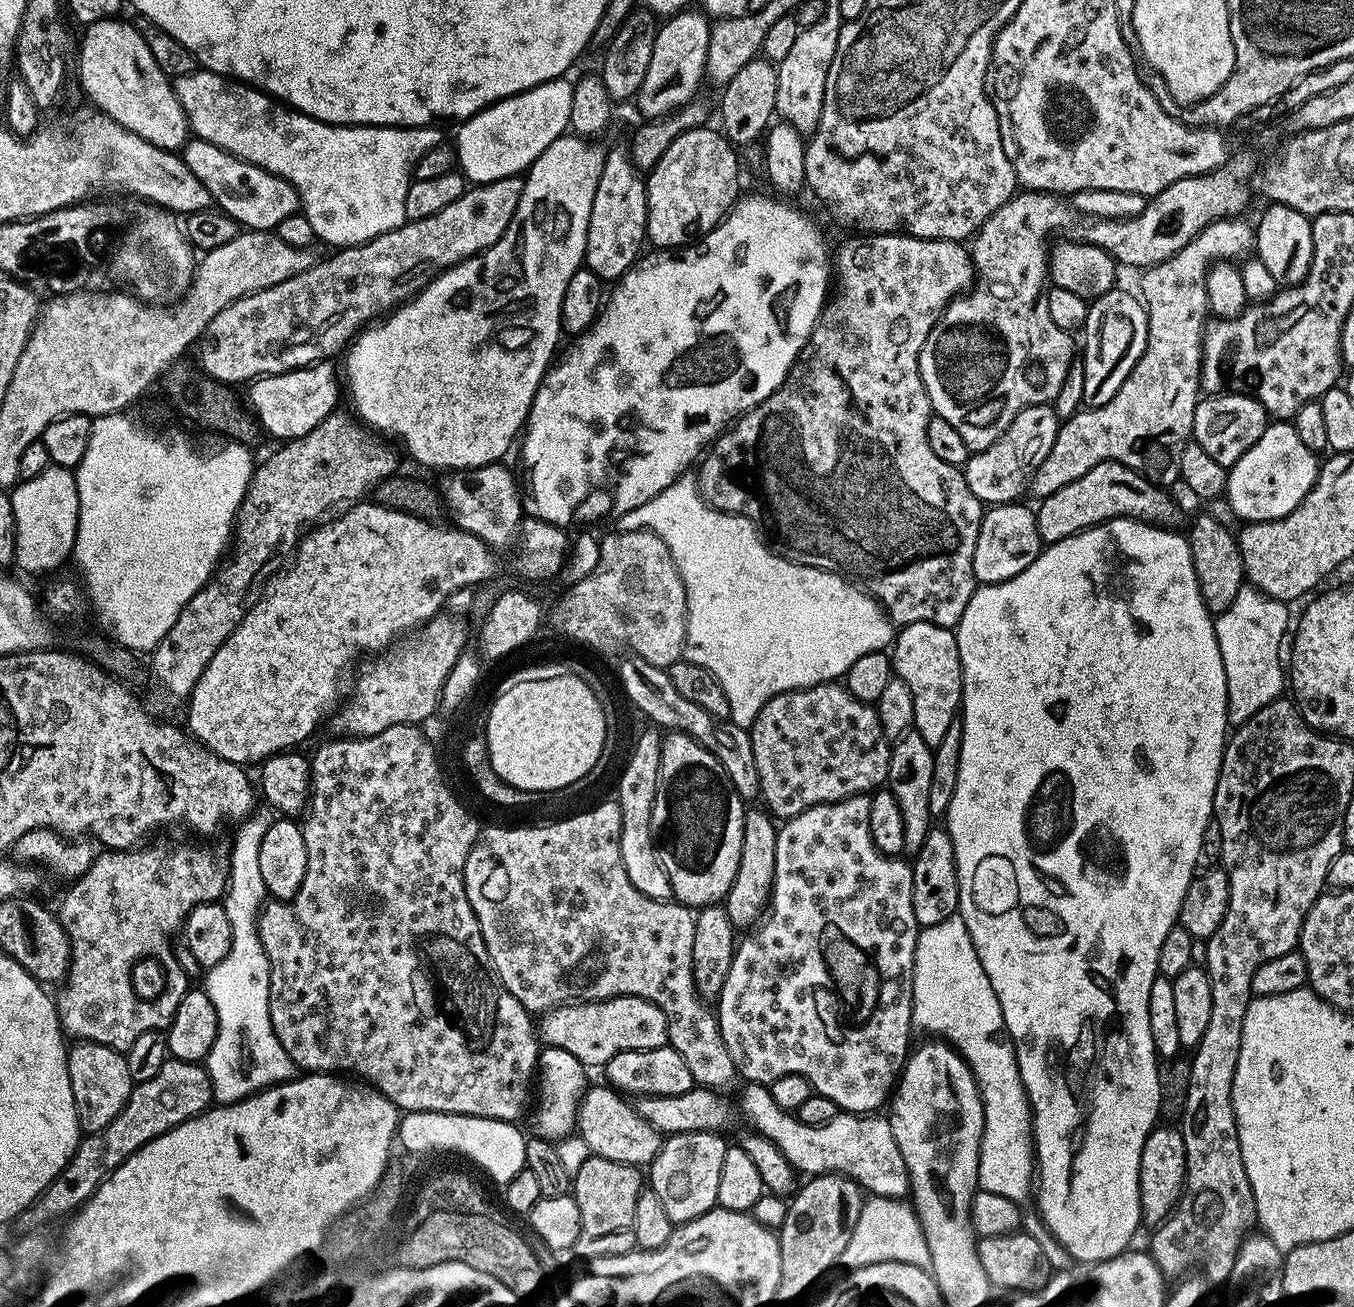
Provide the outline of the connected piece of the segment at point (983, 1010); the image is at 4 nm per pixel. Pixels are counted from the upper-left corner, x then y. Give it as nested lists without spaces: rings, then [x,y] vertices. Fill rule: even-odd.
[[[959,914],[939,926],[930,926],[921,931],[916,951],[914,970],[914,1006],[912,1018],[917,1029],[937,1032],[955,1048],[968,1062],[968,1067],[976,1075],[980,1085],[980,1095],[984,1097],[984,1141],[980,1151],[980,1188],[990,1194],[1002,1194],[1014,1203],[1023,1205],[1024,1199],[1034,1192],[1034,1129],[1032,1127],[1032,1105],[1028,1102],[1028,1092],[1024,1089],[1022,1074],[1016,1057],[1016,1044],[1006,1035],[1002,1006],[982,962],[974,942],[966,930],[966,922]]]

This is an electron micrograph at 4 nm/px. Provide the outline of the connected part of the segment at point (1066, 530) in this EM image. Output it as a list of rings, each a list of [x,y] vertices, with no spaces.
[[[1117,460],[1094,466],[1086,478],[1070,482],[1058,494],[1046,498],[1039,505],[1036,521],[1040,538],[1045,545],[1051,546],[1071,536],[1079,536],[1092,528],[1099,528],[1111,520],[1138,520],[1153,526],[1163,525],[1174,511],[1171,495],[1161,485],[1152,483],[1140,473],[1122,466]]]

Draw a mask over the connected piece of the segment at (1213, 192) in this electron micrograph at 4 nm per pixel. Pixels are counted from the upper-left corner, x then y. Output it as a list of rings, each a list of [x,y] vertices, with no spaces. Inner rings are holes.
[[[1228,166],[1221,167],[1210,174],[1204,176],[1196,176],[1190,179],[1183,179],[1182,182],[1175,183],[1174,186],[1168,187],[1156,197],[1153,197],[1147,204],[1146,210],[1138,218],[1125,218],[1122,220],[1104,220],[1094,216],[1088,216],[1084,212],[1080,212],[1072,205],[1068,210],[1068,218],[1062,216],[1060,224],[1052,224],[1050,228],[1042,228],[1042,218],[1040,212],[1034,212],[1034,226],[1026,228],[1026,236],[1030,240],[1030,246],[1034,246],[1034,252],[1045,252],[1047,243],[1045,240],[1051,239],[1054,235],[1066,235],[1066,238],[1073,238],[1075,241],[1094,245],[1110,253],[1117,263],[1130,266],[1132,268],[1140,268],[1139,270],[1147,270],[1153,266],[1157,266],[1164,262],[1169,262],[1173,258],[1183,253],[1183,250],[1197,239],[1203,232],[1211,229],[1212,224],[1234,218],[1246,211],[1252,202],[1249,181],[1243,177],[1233,174]]]

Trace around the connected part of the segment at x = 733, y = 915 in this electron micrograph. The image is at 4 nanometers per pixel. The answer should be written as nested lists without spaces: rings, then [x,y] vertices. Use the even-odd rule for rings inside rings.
[[[749,811],[745,815],[742,862],[738,866],[738,878],[734,878],[734,886],[726,901],[728,917],[737,930],[751,929],[765,915],[772,899],[772,887],[776,881],[778,838],[781,833],[776,829],[778,827],[777,821],[767,811],[759,811]]]

